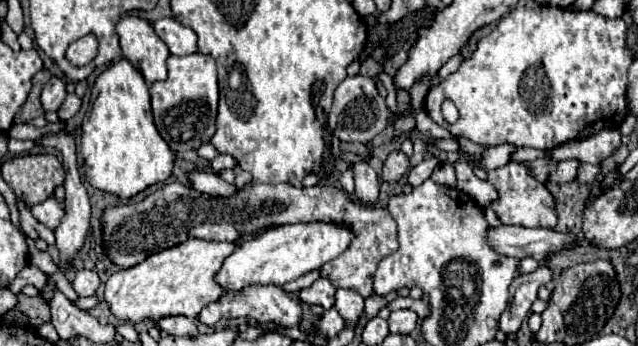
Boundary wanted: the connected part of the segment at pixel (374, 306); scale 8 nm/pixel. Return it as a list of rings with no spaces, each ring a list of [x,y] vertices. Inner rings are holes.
[[[397,291],[391,292],[387,296],[369,295],[369,297],[365,299],[365,313],[367,313],[367,317],[373,319],[373,317],[379,313],[381,307],[385,307],[389,302],[397,298],[397,296]]]

